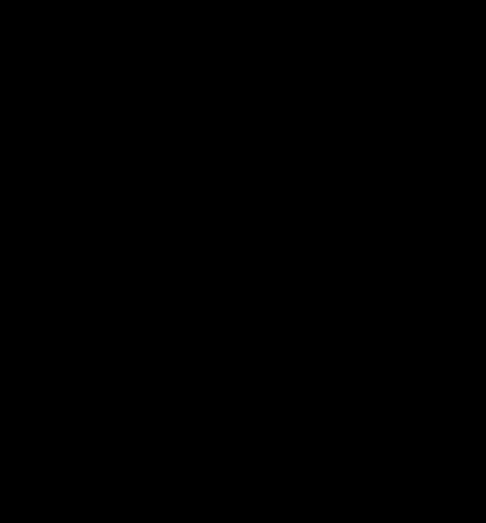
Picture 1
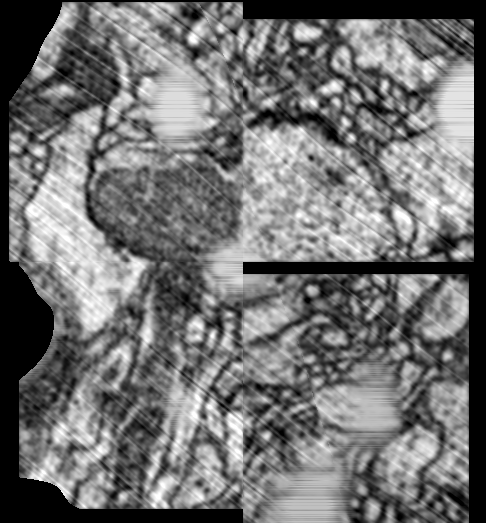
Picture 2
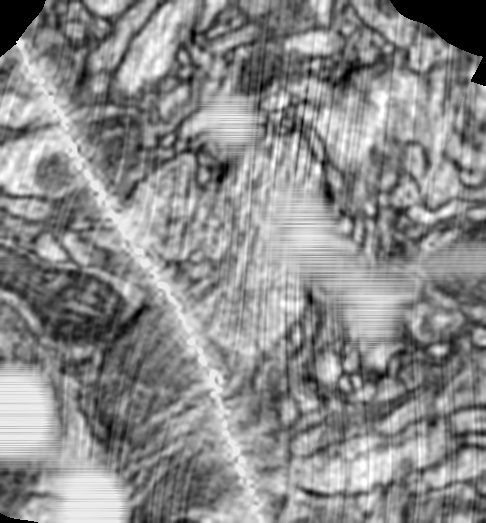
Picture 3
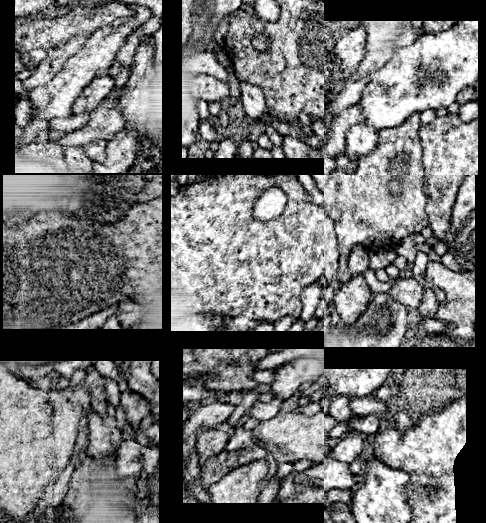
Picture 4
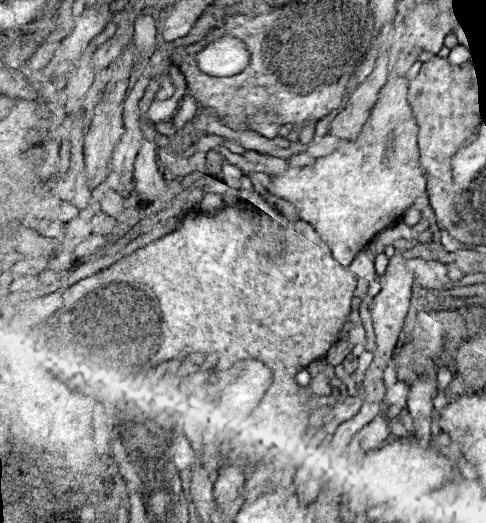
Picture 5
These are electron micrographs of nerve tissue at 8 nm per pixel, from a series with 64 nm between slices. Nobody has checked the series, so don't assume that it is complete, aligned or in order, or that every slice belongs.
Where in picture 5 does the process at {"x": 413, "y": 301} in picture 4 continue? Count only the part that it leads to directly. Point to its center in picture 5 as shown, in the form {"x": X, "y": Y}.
{"x": 438, "y": 277}

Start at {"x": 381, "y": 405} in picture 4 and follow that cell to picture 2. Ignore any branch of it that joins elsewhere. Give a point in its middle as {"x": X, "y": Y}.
{"x": 421, "y": 352}

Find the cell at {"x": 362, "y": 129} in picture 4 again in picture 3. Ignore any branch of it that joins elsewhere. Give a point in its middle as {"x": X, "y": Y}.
{"x": 482, "y": 212}

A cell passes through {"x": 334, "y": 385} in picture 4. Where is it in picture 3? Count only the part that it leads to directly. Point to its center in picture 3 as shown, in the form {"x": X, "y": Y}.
{"x": 325, "y": 42}

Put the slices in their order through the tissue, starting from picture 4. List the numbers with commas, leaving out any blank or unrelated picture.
4, 2, 5, 3

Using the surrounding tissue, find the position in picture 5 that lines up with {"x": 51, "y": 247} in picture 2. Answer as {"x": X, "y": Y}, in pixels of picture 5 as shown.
{"x": 17, "y": 420}

